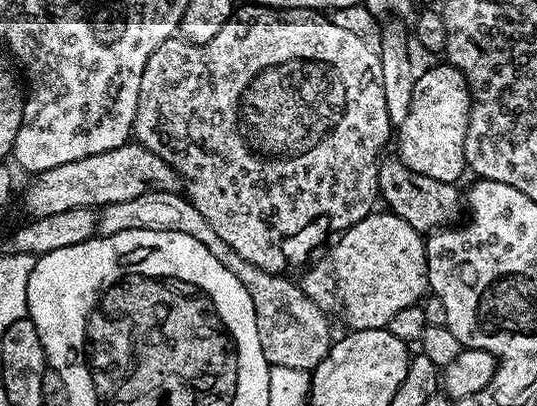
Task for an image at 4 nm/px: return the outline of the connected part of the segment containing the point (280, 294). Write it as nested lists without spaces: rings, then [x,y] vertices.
[[[149,192],[140,194],[140,198],[132,198],[128,202],[119,204],[108,204],[98,212],[98,231],[97,235],[111,236],[120,234],[124,230],[168,230],[169,232],[179,232],[180,234],[192,234],[196,242],[208,246],[212,250],[212,255],[224,262],[236,278],[248,290],[252,298],[252,306],[256,310],[256,330],[260,334],[260,346],[264,350],[264,358],[272,366],[292,366],[295,370],[310,372],[320,361],[325,358],[332,343],[330,336],[331,317],[322,311],[308,294],[297,283],[294,284],[282,274],[265,272],[240,258],[223,242],[204,222],[204,214],[192,206],[185,195],[178,192]]]

